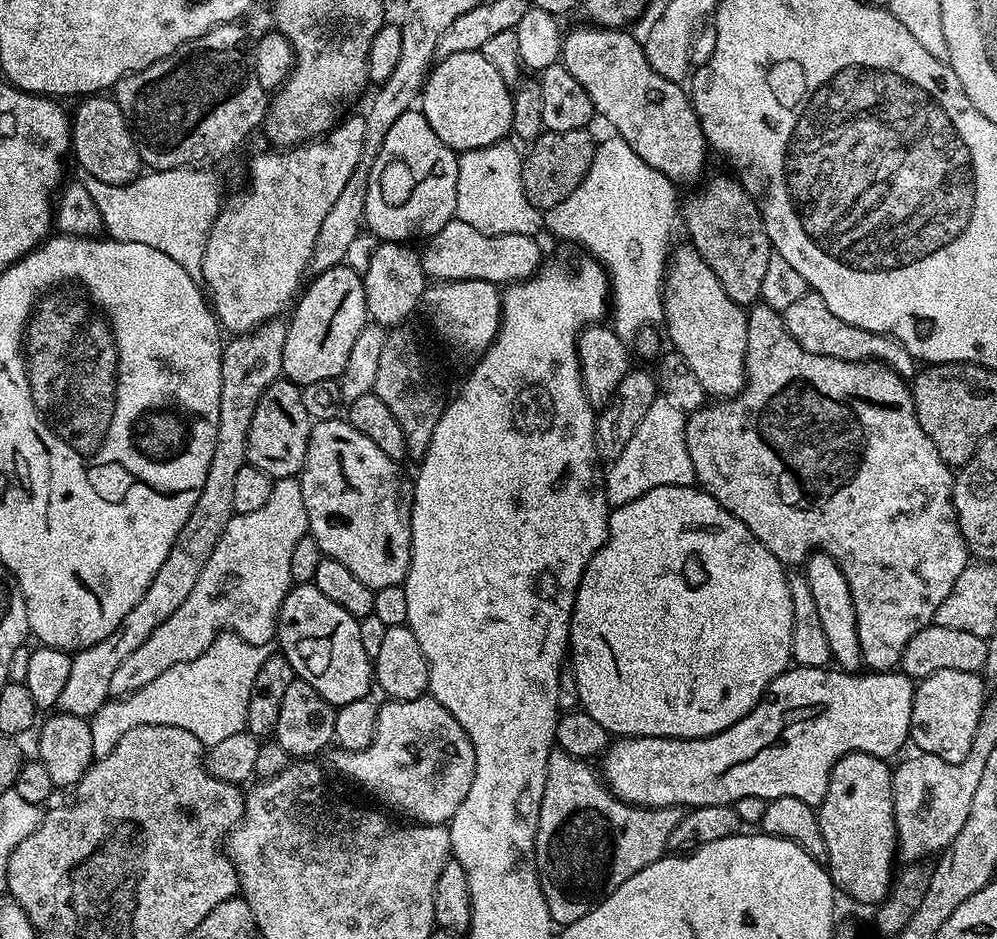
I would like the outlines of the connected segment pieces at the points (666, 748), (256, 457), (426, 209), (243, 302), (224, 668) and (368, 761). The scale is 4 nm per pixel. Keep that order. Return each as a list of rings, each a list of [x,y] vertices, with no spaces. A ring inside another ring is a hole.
[[[799,666],[789,667],[788,671],[784,672],[778,678],[774,678],[774,682],[770,682],[768,691],[766,695],[756,703],[754,710],[750,710],[750,714],[746,714],[738,722],[734,722],[734,726],[730,726],[726,730],[722,730],[718,734],[713,736],[703,736],[697,740],[679,740],[678,738],[670,738],[669,736],[626,736],[623,738],[616,738],[609,743],[608,751],[603,753],[602,761],[604,760],[604,768],[602,767],[602,776],[606,781],[609,788],[612,789],[612,793],[618,797],[620,800],[625,800],[628,804],[637,804],[643,808],[678,808],[678,809],[690,809],[697,808],[698,806],[718,806],[719,804],[731,804],[735,805],[738,798],[746,798],[747,796],[753,796],[754,798],[762,798],[763,800],[777,800],[783,796],[789,796],[790,798],[802,798],[802,802],[811,804],[813,806],[818,806],[826,798],[826,790],[828,789],[828,779],[830,774],[834,770],[834,766],[841,760],[846,754],[851,752],[865,752],[871,756],[878,756],[881,758],[892,758],[892,755],[899,750],[900,747],[905,743],[906,745],[910,740],[910,710],[912,709],[912,693],[914,691],[913,681],[909,680],[903,672],[899,670],[889,670],[886,672],[873,672],[871,670],[865,671],[863,673],[865,676],[856,676],[860,674],[853,674],[848,670],[837,670],[835,667],[829,666],[827,668],[801,668]]]
[[[287,378],[275,380],[266,386],[258,398],[258,406],[254,406],[254,418],[250,418],[247,463],[276,480],[295,477],[304,467],[312,426],[313,421],[302,404],[301,385]]]
[[[408,111],[387,131],[382,138],[381,149],[374,159],[366,190],[366,210],[364,222],[367,231],[372,231],[380,242],[416,242],[419,236],[431,238],[438,234],[456,214],[456,195],[458,194],[458,156],[453,152],[426,122],[423,112]]]
[[[357,114],[349,120],[343,120],[323,138],[283,150],[272,150],[276,152],[258,153],[248,164],[248,189],[240,197],[232,196],[229,200],[227,197],[217,214],[206,238],[206,254],[202,254],[199,279],[206,289],[210,307],[225,333],[253,332],[259,324],[277,319],[281,315],[280,311],[284,307],[287,309],[297,299],[305,283],[304,272],[309,271],[308,263],[314,242],[318,242],[318,230],[322,230],[322,221],[326,219],[330,206],[334,206],[338,193],[346,186],[354,166],[358,166],[358,158],[363,151],[366,125],[363,115]]]
[[[222,632],[201,656],[194,658],[188,664],[170,666],[166,674],[158,674],[150,686],[142,686],[137,692],[130,692],[123,698],[109,699],[92,717],[90,723],[94,734],[94,757],[96,760],[106,758],[114,746],[118,746],[118,738],[126,734],[126,730],[134,730],[134,726],[147,724],[169,724],[182,730],[190,730],[194,738],[198,738],[205,746],[211,746],[230,738],[230,734],[238,734],[248,727],[246,714],[250,706],[250,690],[254,686],[254,678],[258,678],[258,670],[266,658],[274,652],[269,645],[251,644],[235,636],[232,632]]]
[[[430,694],[413,700],[388,700],[378,707],[378,722],[374,726],[374,738],[370,746],[357,752],[333,751],[332,768],[341,772],[348,780],[353,780],[360,788],[365,788],[372,796],[377,796],[384,804],[397,808],[401,817],[418,824],[443,824],[451,821],[452,815],[462,806],[470,782],[474,782],[476,759],[474,746],[458,726],[458,722]]]

